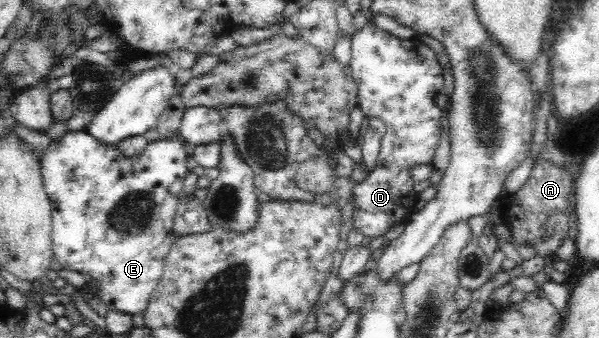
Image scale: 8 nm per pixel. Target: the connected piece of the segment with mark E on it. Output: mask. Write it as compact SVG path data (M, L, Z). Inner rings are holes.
M87 130L67 131L64 135L52 140L50 146L47 146L46 152L40 156L44 190L47 192L53 207L50 234L52 259L68 270L76 270L84 276L89 275L90 280L88 283L93 283L96 288L94 296L100 298L109 310L116 310L129 315L144 312L152 298L154 289L161 281L165 256L176 240L173 231L173 220L181 199L179 196L183 189L185 177L189 174L189 170L186 168L186 158L188 158L188 154L184 149L184 140L180 136L176 139L160 138L152 141L146 145L146 148L138 156L126 157L115 145L100 142L97 138L88 134Z

